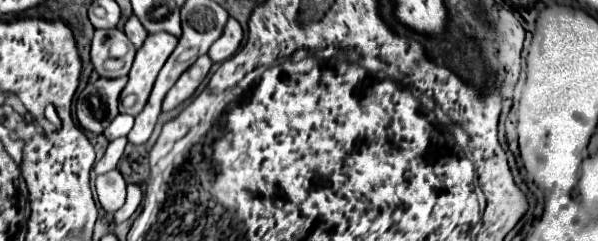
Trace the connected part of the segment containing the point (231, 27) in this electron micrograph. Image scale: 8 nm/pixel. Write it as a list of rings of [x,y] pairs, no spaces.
[[[229,17],[223,35],[211,45],[209,57],[211,57],[215,63],[221,63],[221,61],[229,59],[229,57],[239,49],[241,39],[243,39],[243,29],[241,29],[241,25],[239,25],[233,17]]]

